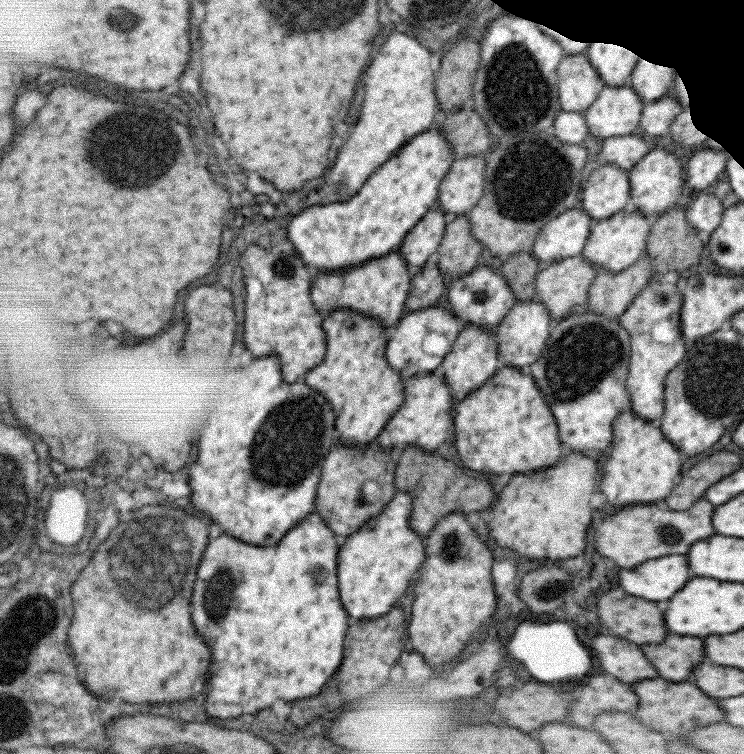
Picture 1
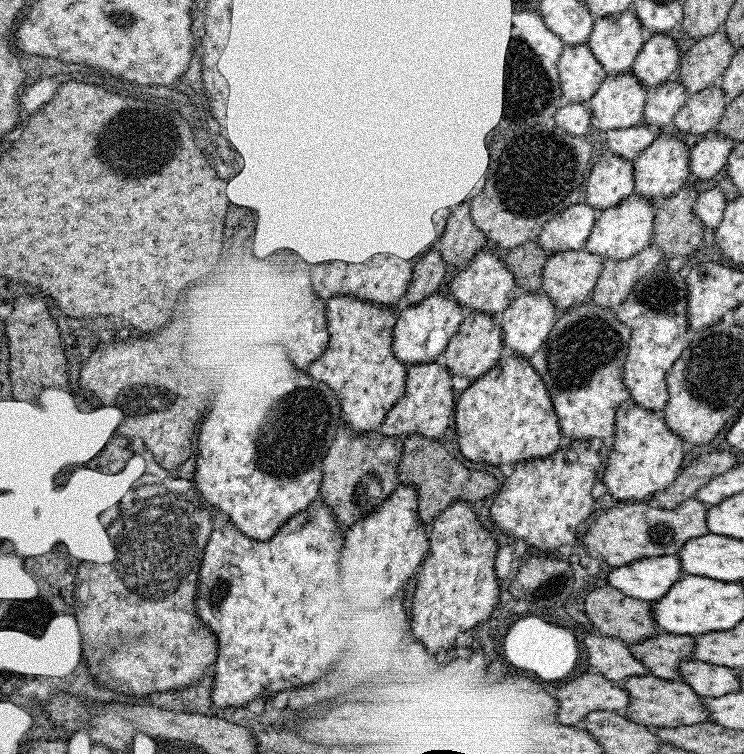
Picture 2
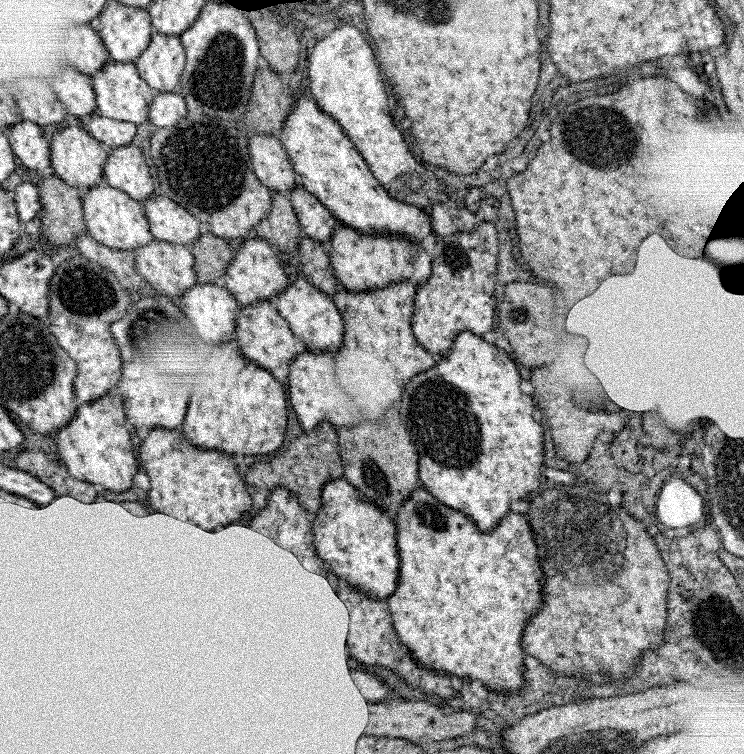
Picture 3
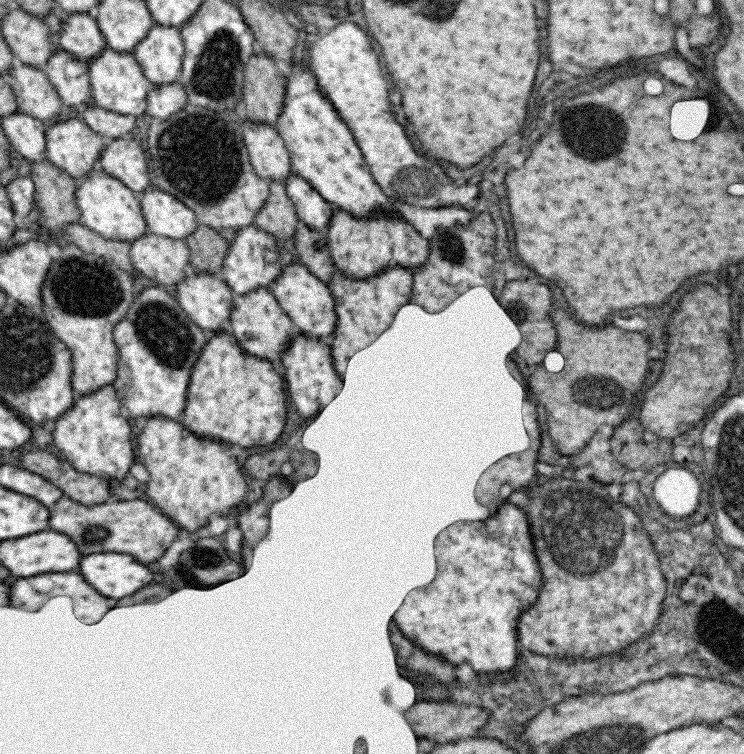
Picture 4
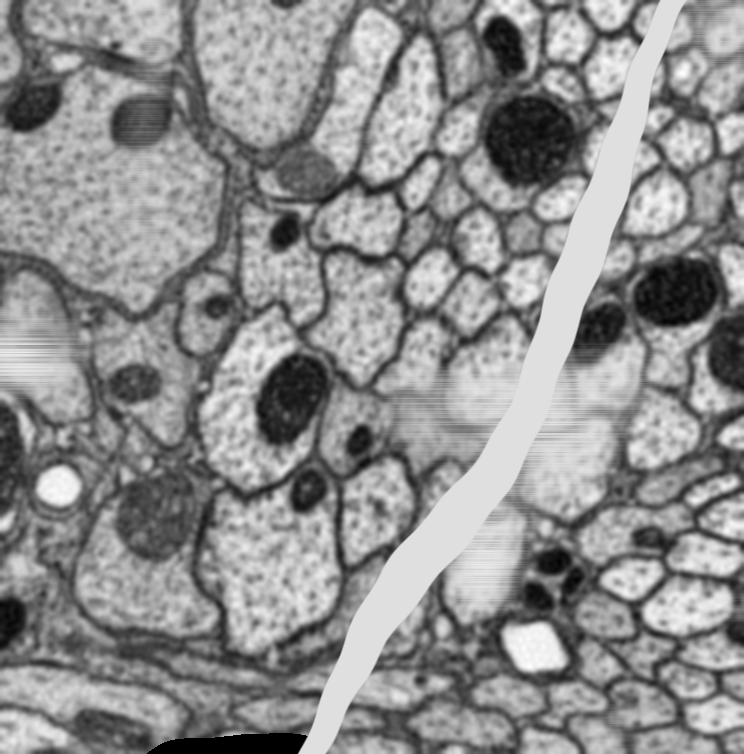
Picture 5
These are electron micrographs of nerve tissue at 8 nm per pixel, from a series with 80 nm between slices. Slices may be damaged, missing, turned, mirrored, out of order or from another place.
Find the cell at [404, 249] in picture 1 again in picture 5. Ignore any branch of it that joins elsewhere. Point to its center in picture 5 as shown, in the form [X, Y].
[416, 190]

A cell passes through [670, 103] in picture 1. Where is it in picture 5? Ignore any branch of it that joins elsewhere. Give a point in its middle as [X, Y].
[685, 72]

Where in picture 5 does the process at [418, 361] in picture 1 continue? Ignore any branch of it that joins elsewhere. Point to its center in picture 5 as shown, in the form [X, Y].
[426, 282]

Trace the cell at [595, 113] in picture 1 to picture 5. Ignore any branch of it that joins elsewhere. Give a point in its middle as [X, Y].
[613, 71]

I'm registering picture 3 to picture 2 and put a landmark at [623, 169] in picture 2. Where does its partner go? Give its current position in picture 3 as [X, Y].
[120, 169]

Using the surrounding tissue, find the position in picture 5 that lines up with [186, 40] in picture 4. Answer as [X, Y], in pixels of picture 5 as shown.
[538, 30]

